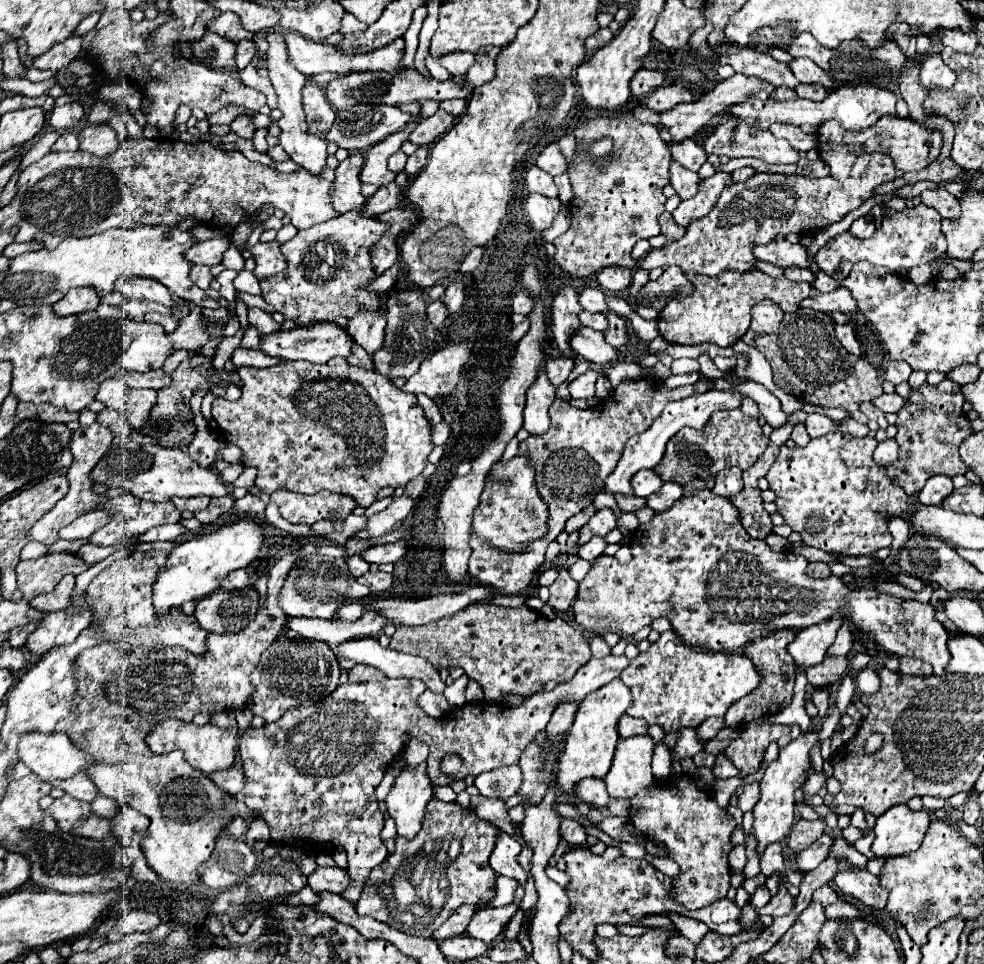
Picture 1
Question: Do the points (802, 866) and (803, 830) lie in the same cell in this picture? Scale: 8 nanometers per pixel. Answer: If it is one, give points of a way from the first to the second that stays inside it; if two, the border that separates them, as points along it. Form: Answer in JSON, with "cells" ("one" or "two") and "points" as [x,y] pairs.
{"cells":"two","points":[[793,854],[809,847],[827,832]]}

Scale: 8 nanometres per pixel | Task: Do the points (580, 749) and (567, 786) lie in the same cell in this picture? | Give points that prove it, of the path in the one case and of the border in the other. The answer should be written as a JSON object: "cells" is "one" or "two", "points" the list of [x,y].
{"cells":"one","points":[[576,770]]}

